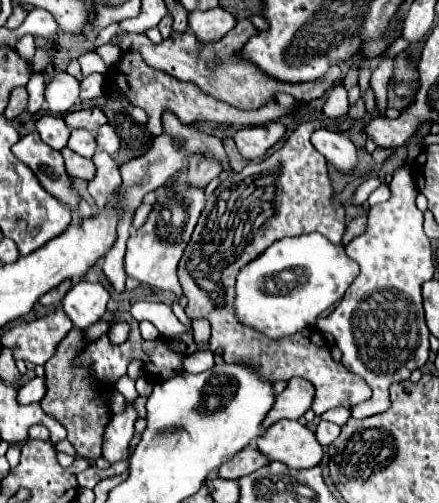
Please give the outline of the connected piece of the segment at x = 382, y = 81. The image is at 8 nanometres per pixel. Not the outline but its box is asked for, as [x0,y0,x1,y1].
[371,57,393,113]

